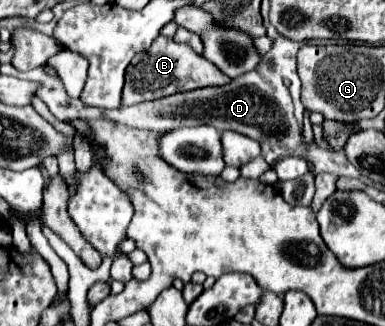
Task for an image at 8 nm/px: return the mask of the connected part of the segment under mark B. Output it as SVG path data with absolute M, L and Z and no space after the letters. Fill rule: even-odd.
M158 35L150 49L142 55L136 55L126 69L126 85L122 91L122 105L134 105L150 99L158 99L162 95L172 95L174 91L188 91L194 87L208 87L208 85L224 85L230 77L222 75L218 67L214 67L208 59L194 53L192 47L174 43L172 39Z

